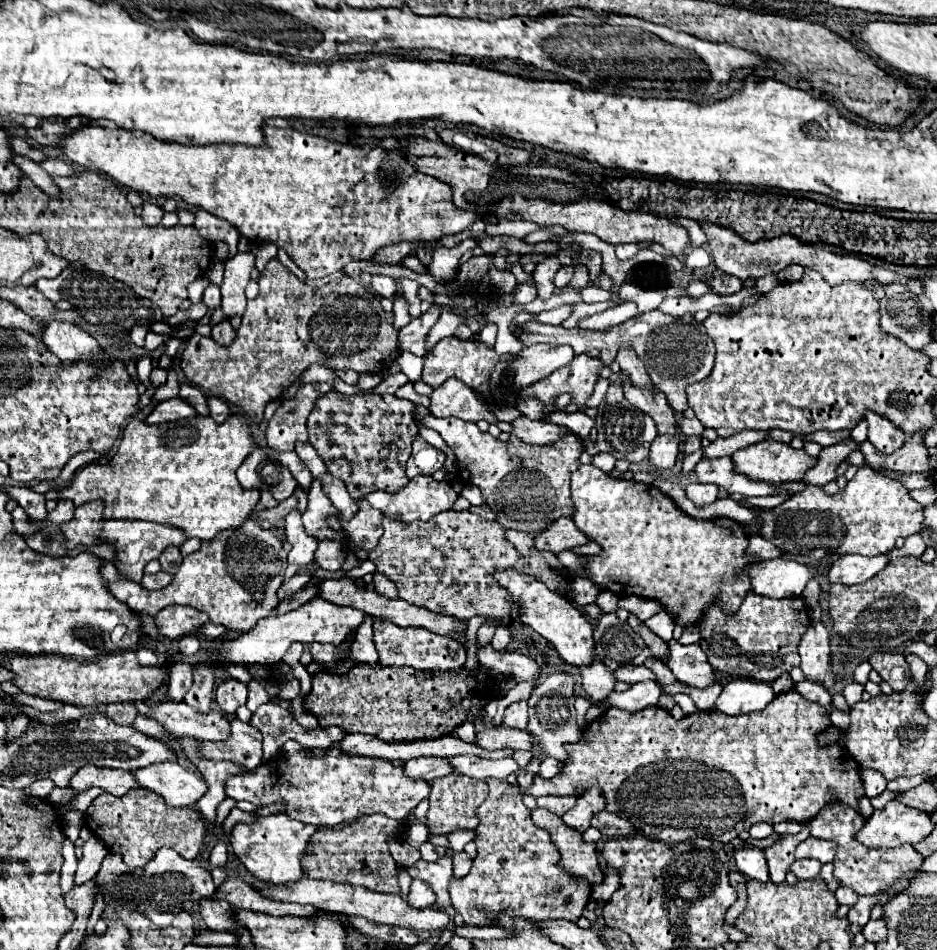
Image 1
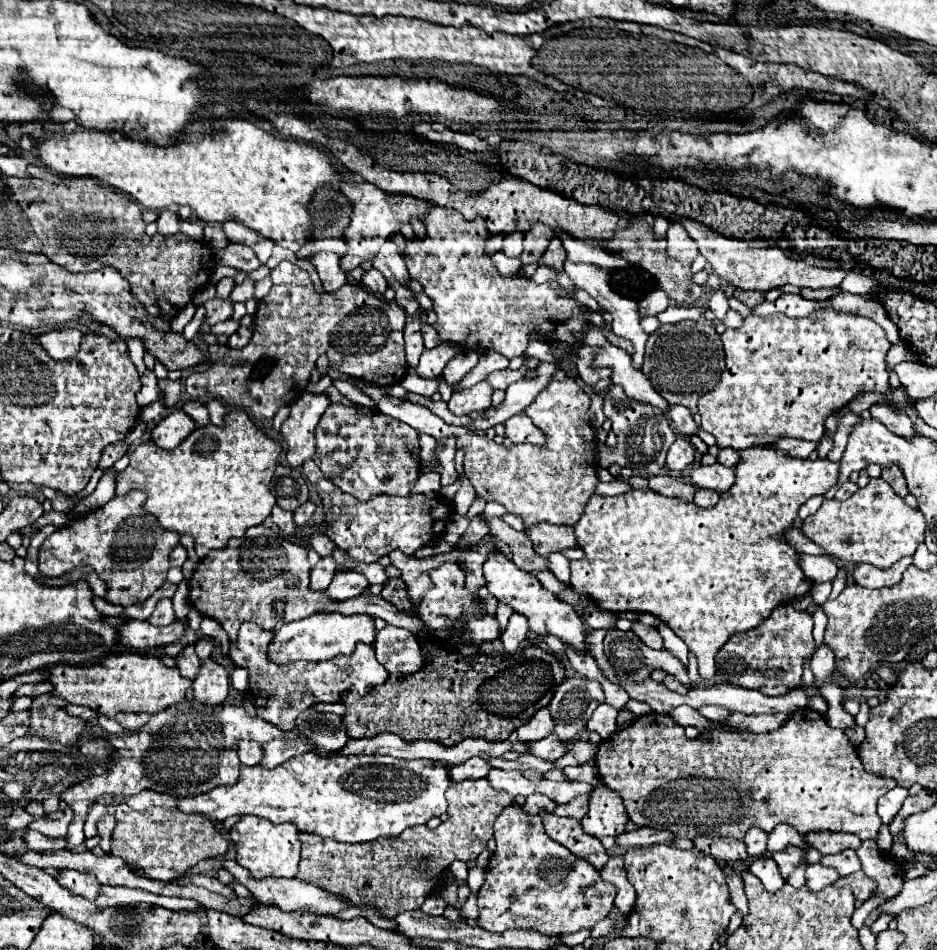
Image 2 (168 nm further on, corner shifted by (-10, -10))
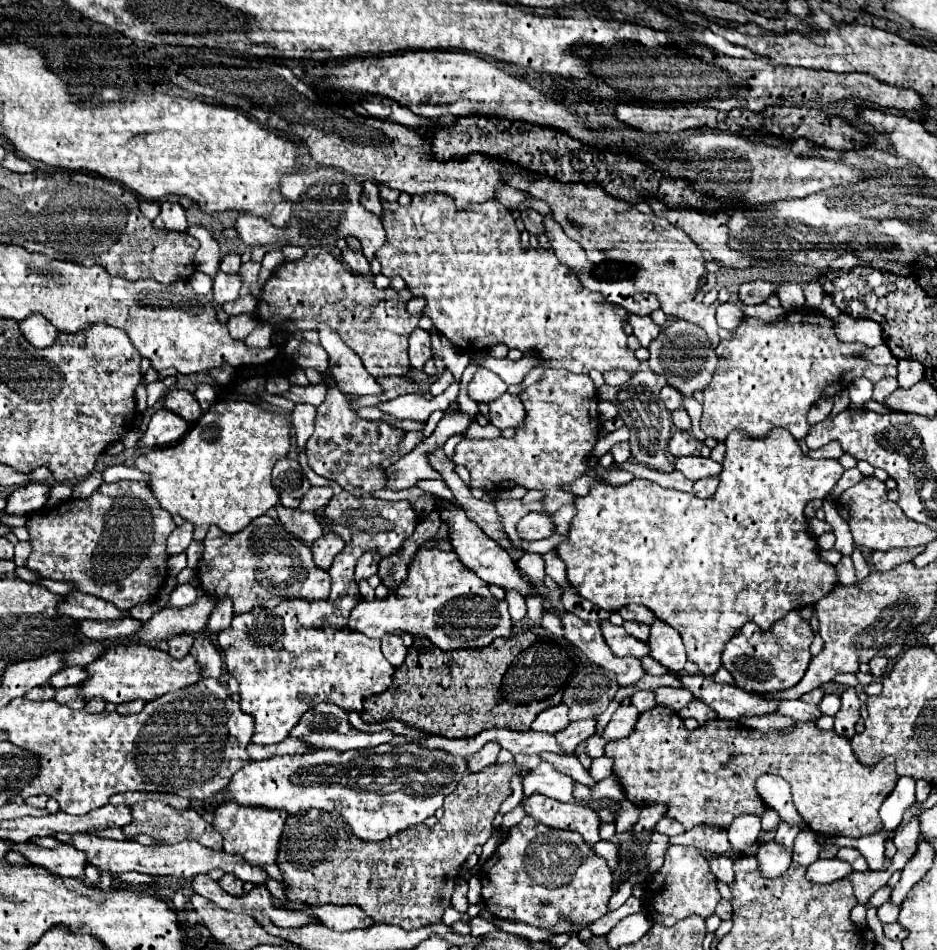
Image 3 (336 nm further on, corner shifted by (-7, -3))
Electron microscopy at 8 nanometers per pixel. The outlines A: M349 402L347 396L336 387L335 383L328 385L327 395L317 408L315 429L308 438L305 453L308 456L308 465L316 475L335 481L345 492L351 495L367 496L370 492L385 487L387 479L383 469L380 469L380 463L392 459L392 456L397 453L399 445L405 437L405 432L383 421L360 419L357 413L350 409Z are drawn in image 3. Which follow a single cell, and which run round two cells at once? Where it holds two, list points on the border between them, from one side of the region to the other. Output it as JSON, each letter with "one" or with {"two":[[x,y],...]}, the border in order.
{"A":"one"}

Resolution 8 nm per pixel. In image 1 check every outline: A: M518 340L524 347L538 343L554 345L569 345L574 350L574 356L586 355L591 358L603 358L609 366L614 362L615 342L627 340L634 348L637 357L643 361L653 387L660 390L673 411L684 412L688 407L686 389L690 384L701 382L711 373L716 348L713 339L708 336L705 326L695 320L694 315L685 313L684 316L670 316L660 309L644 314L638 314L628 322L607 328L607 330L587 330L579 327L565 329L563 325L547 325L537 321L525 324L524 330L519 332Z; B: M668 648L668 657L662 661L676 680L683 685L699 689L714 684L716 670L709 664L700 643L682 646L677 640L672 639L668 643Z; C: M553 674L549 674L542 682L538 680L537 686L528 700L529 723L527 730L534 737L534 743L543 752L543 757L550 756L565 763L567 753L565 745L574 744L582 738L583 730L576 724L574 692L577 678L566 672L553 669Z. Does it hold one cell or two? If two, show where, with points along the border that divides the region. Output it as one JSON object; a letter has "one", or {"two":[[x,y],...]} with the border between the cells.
{"A":"one","B":"one","C":"one"}

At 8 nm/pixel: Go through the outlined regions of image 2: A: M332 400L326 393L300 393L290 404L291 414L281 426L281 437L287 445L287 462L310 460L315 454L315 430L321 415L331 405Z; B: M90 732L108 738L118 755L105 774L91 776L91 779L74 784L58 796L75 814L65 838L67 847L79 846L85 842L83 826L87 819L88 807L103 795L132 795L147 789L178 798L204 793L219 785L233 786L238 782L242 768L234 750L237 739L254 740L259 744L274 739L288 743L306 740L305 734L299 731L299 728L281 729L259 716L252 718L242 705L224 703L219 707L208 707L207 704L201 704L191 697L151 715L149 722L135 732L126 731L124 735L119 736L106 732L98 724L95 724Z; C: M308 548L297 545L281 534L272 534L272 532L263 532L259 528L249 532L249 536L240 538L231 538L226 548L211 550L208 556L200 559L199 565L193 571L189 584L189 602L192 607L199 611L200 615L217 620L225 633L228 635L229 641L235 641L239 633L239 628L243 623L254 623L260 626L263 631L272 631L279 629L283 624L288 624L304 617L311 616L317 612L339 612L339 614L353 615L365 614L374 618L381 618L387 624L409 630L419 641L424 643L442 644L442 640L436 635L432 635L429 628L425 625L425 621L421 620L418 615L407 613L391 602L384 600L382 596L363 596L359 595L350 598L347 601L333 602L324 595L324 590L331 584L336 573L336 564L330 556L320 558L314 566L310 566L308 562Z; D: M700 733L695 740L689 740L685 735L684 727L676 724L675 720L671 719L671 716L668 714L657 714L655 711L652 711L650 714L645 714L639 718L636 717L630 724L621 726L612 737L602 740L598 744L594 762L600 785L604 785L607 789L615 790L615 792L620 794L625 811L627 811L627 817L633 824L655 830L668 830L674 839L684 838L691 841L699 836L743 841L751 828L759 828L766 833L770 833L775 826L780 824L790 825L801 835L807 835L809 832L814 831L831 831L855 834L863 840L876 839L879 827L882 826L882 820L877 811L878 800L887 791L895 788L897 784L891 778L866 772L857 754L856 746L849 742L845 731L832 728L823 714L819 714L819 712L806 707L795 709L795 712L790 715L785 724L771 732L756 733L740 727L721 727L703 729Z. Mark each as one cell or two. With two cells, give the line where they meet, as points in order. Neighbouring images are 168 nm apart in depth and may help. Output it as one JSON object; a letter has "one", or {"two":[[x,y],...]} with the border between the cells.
{"A":"one","B":"one","C":{"two":[[312,566],[309,571],[309,587],[313,591],[323,591]]},"D":"one"}

